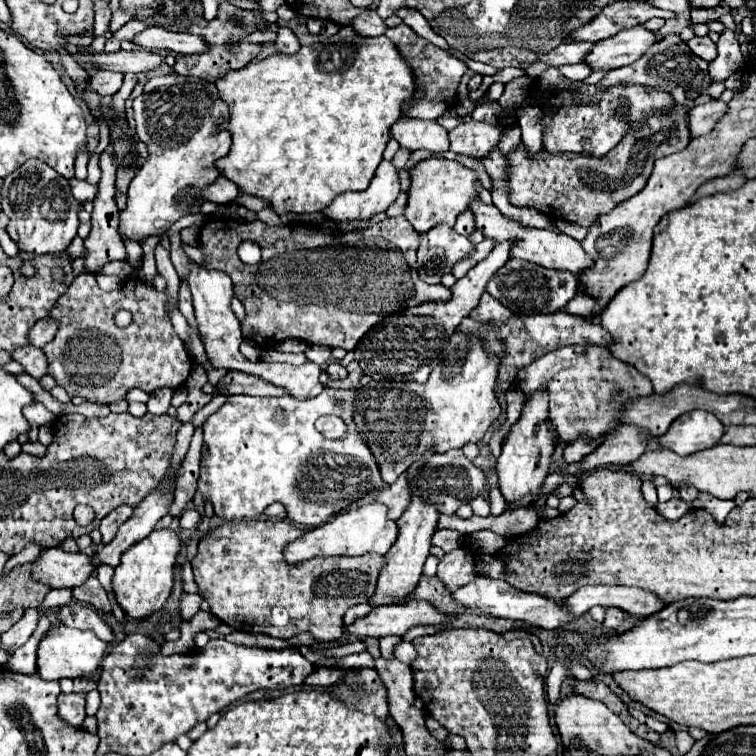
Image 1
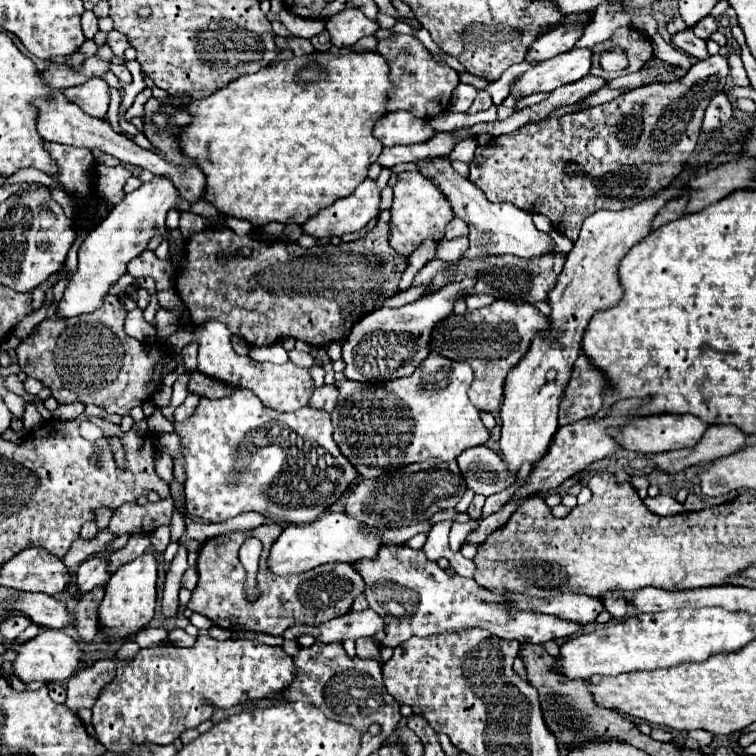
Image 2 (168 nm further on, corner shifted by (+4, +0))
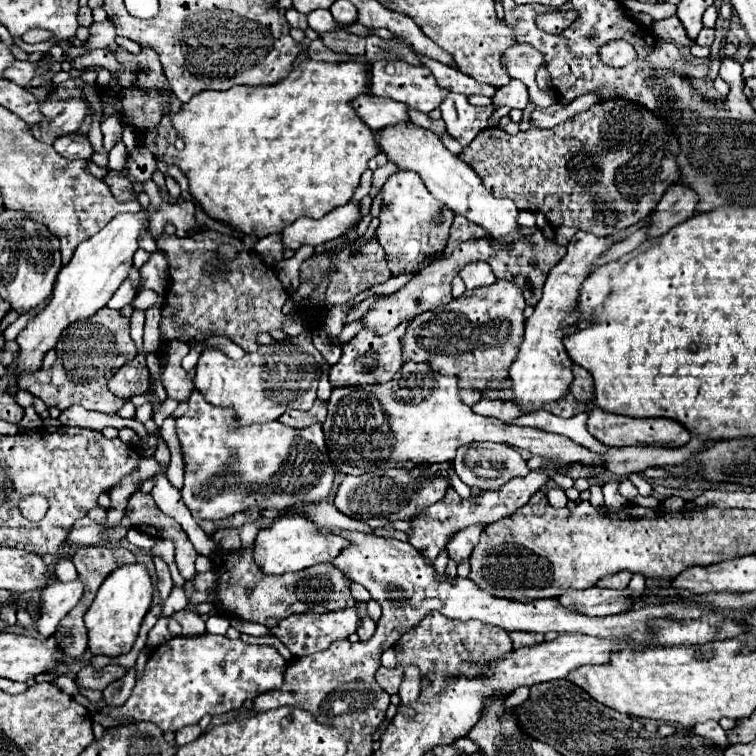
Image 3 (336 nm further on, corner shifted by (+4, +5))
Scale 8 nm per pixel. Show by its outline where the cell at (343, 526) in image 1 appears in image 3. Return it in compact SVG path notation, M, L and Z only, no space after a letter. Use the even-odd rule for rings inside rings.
M288 513L288 515L278 517L268 529L260 529L260 533L256 535L254 561L266 575L282 575L282 573L292 573L292 571L300 571L318 563L332 561L348 545L350 545L348 539L336 533L322 531L306 515Z

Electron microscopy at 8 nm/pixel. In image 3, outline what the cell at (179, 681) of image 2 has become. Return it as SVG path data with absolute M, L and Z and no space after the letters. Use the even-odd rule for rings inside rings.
M210 633L176 639L182 643L180 649L174 651L174 657L170 657L170 643L158 647L148 657L144 675L136 681L128 701L118 707L106 705L100 713L116 721L150 721L162 731L178 731L186 725L198 725L204 715L220 715L240 709L246 699L254 699L260 693L282 685L286 659L272 645L248 645L242 639Z

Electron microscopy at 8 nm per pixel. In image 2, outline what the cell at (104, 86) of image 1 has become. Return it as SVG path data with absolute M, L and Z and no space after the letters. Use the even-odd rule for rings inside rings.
M90 78L82 86L62 90L62 94L72 104L78 104L82 108L82 112L86 112L88 116L94 116L94 118L106 116L110 94L108 94L108 84L102 78Z

